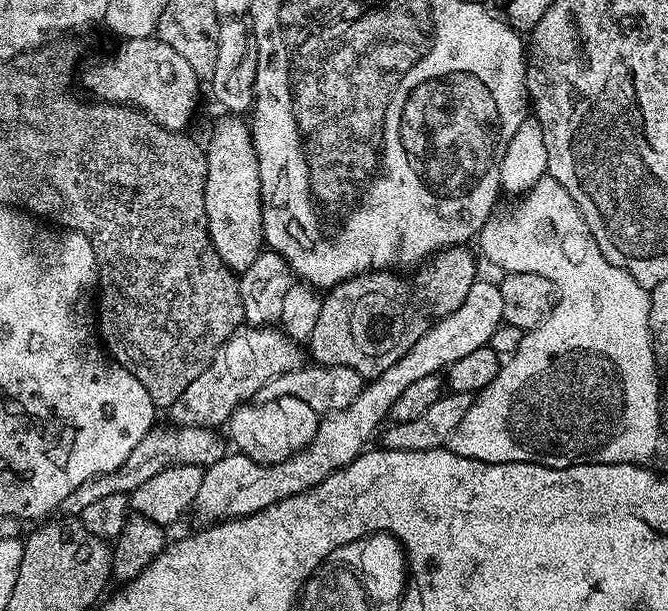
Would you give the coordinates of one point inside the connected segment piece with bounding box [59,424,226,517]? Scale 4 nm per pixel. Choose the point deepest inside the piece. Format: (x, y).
(160, 448)

